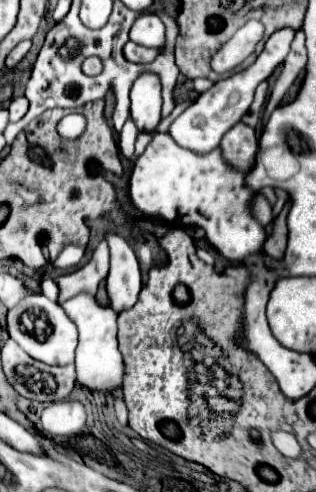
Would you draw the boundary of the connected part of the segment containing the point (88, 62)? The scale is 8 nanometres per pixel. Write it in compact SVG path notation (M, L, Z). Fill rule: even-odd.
M96 56L86 58L86 60L82 62L82 72L88 74L88 76L96 76L96 74L102 72L102 62L100 62Z

